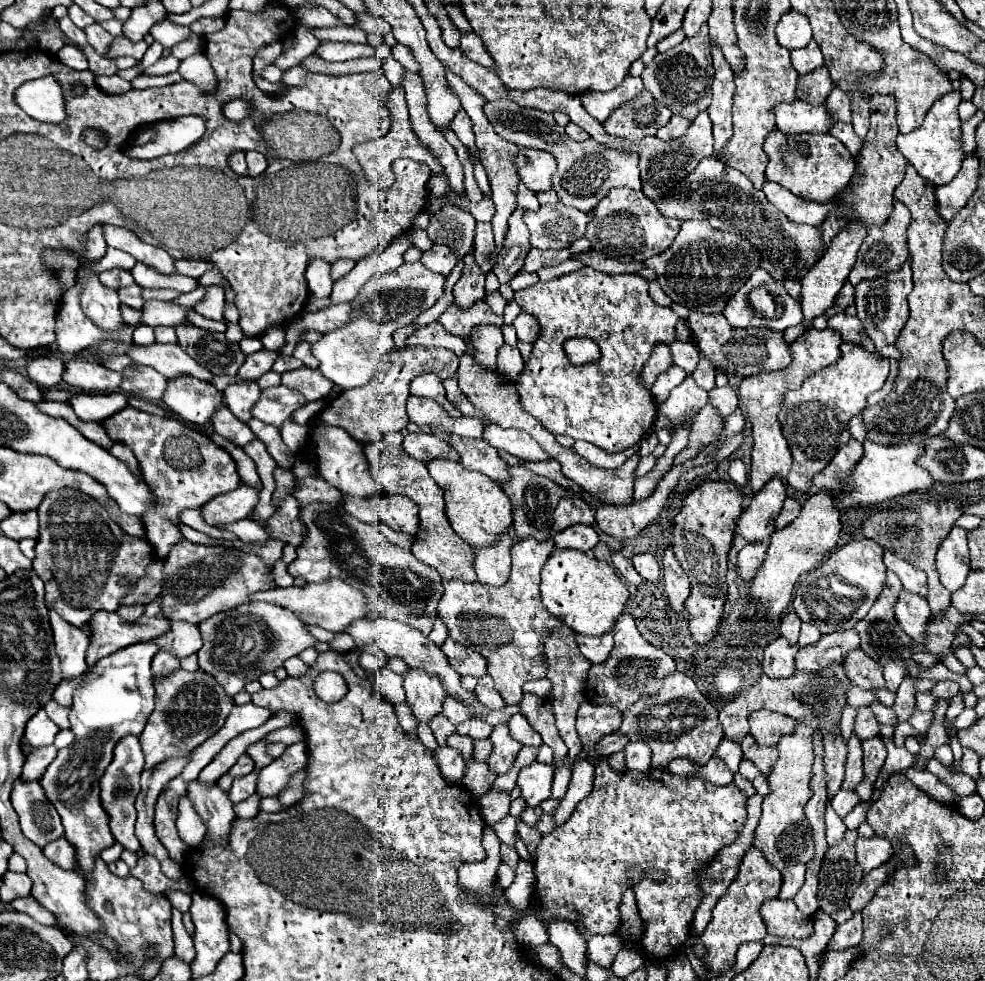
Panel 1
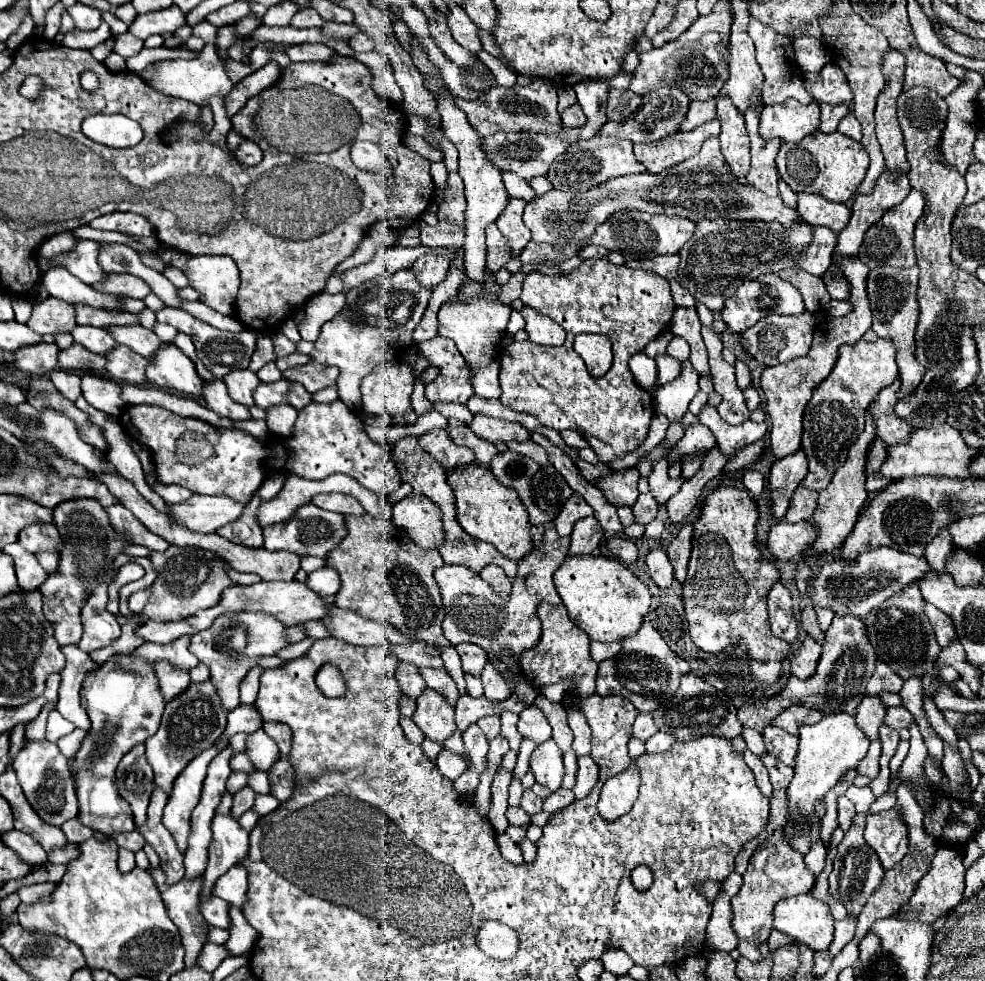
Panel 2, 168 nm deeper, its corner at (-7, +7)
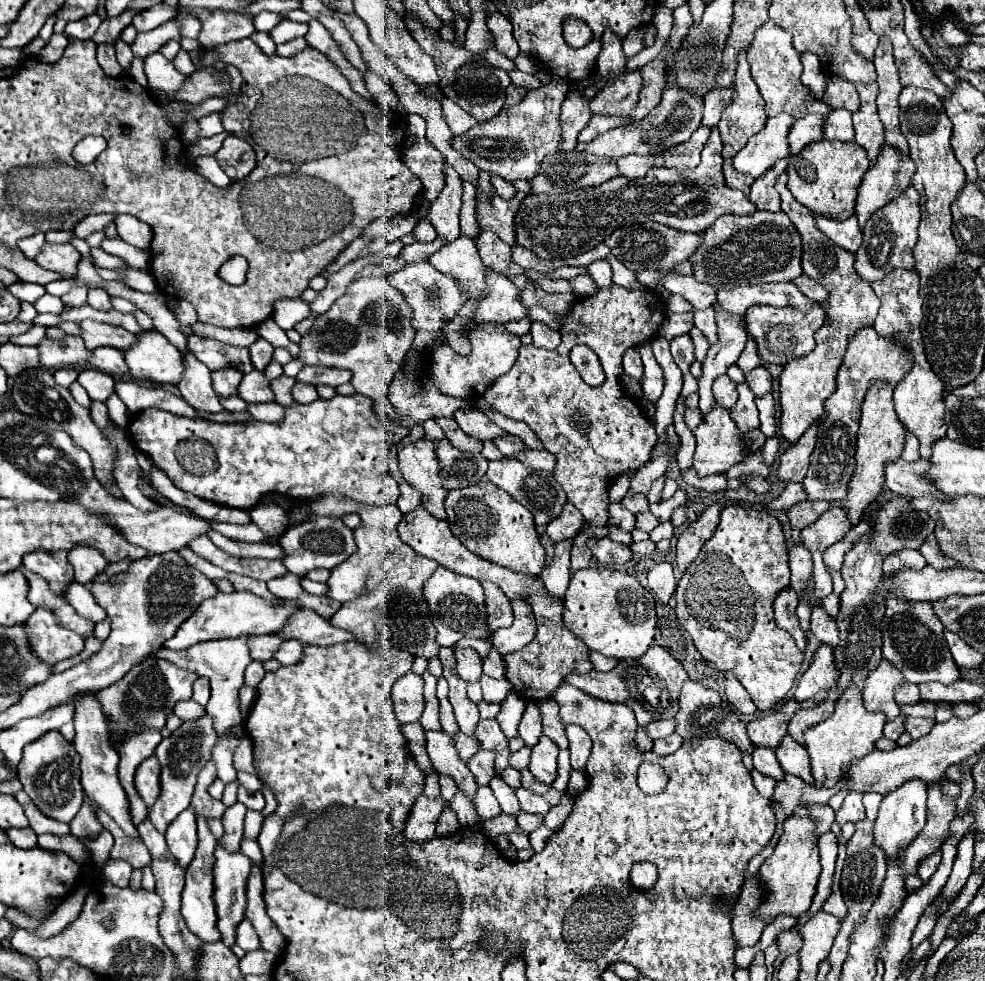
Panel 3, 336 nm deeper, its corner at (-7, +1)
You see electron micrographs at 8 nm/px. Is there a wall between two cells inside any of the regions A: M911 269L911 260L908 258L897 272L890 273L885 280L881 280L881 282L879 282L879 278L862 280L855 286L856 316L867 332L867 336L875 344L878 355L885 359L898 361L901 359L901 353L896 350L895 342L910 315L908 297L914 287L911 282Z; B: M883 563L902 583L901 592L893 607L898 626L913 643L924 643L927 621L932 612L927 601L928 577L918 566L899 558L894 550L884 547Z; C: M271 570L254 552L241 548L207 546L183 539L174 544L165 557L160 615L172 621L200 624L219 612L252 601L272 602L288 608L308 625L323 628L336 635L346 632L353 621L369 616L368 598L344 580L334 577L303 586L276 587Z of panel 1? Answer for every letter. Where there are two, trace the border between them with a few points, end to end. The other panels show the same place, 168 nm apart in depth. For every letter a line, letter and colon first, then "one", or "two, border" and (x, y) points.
A: one
B: two, border (903, 588), (914, 592), (925, 597)
C: two, border (275, 587), (256, 591), (249, 597), (251, 601)

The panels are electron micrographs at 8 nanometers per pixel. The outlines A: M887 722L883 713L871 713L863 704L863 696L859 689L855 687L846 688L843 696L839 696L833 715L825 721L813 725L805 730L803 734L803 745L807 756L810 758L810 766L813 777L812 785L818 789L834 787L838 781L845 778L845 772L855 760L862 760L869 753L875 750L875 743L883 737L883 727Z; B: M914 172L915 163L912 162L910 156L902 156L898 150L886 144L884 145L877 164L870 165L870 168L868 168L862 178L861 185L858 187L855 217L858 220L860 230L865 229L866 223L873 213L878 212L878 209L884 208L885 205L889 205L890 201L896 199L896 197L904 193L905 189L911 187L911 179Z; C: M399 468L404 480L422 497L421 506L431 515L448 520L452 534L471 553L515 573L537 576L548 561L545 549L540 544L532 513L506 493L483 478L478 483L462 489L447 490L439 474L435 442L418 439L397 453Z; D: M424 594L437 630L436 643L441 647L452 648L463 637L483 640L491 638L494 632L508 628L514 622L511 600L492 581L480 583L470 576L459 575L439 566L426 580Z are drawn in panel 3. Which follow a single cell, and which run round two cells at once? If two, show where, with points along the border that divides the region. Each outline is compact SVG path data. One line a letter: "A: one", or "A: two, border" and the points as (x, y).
A: one
B: one
C: two, border (448, 490), (443, 500), (447, 519)
D: two, border (481, 583), (488, 627), (492, 634)

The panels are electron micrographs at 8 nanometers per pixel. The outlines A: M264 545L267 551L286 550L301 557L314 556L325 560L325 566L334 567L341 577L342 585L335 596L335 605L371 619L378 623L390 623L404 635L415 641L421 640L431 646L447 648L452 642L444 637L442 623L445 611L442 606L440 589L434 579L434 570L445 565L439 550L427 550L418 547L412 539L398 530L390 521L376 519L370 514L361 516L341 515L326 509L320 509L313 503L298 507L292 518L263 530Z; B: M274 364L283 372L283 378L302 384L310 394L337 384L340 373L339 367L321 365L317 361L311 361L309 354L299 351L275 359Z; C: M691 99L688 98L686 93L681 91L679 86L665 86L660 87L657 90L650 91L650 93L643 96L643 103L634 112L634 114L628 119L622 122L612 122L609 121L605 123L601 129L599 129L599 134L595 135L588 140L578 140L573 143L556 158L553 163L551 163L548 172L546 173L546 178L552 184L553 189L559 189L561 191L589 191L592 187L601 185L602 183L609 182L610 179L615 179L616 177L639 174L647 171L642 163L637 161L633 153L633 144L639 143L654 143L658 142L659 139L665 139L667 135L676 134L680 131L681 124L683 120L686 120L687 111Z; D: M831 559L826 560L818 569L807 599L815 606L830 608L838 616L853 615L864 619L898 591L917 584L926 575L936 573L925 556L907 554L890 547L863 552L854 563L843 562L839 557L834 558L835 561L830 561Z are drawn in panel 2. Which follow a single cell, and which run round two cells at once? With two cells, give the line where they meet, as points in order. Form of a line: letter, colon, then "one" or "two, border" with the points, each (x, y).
A: two, border (345, 516), (346, 533), (325, 557), (325, 560)
B: two, border (310, 361), (291, 366), (283, 372)
C: two, border (599, 134), (626, 138), (632, 144)
D: one

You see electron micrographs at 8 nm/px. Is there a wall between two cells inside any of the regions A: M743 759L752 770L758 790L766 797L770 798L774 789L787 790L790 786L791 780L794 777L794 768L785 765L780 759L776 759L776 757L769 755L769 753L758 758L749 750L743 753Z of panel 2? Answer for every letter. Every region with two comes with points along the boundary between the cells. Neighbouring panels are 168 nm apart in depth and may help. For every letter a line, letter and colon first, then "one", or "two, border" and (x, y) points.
A: two, border (761, 758), (760, 760), (767, 770), (773, 789)

